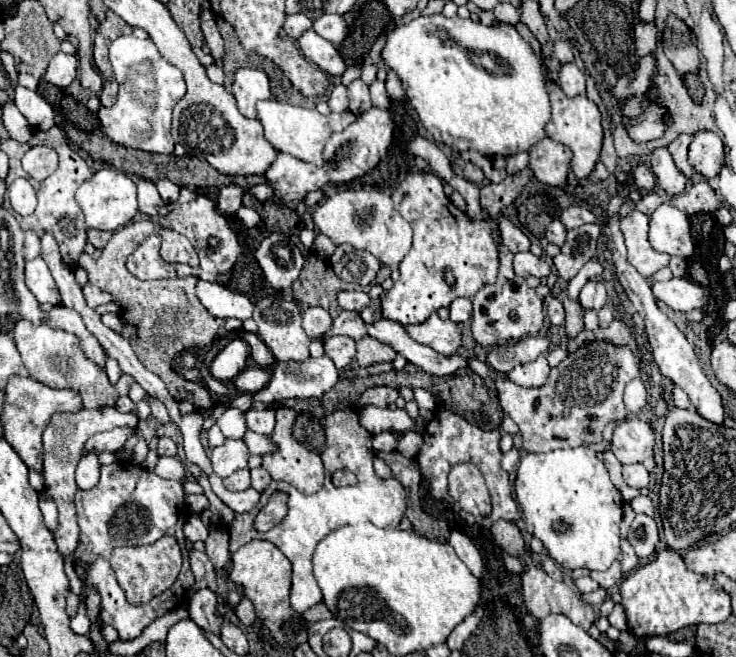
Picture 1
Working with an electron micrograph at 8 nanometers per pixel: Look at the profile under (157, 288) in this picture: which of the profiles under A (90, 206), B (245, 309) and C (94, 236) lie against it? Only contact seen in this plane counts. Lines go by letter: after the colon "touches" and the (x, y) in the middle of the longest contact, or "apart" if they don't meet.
A: touches (122, 226)
B: touches (203, 304)
C: touches (108, 242)

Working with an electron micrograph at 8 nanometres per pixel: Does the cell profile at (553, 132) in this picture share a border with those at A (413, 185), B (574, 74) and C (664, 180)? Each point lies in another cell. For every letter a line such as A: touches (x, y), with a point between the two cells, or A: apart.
A: apart
B: touches (565, 93)
C: apart

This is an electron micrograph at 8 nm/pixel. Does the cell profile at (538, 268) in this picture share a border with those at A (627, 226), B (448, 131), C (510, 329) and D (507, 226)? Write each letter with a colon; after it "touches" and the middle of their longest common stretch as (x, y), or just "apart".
A: apart
B: apart
C: touches (513, 269)
D: touches (521, 251)

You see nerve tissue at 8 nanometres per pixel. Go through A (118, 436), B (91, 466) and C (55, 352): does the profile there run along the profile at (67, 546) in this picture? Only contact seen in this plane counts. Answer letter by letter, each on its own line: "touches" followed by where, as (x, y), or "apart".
A: touches (105, 431)
B: touches (75, 471)
C: touches (99, 407)

